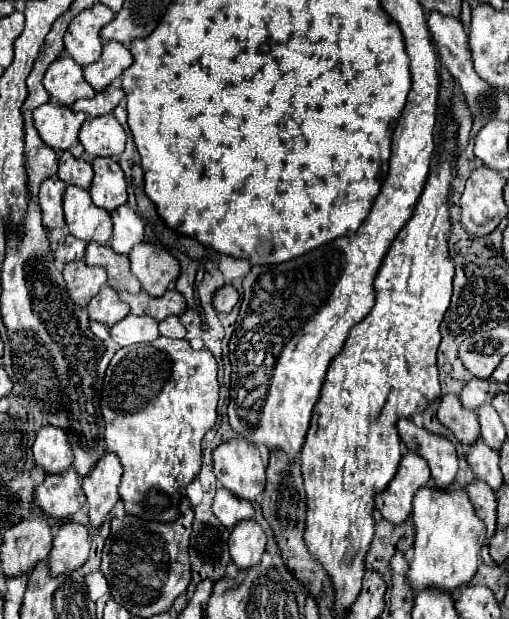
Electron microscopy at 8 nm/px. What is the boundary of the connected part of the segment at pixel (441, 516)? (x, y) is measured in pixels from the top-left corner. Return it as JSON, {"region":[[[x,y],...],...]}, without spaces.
{"region":[[[452,484],[450,488],[422,486],[414,496],[412,510],[416,540],[414,540],[414,560],[406,574],[414,592],[424,588],[442,588],[454,592],[458,586],[468,584],[478,568],[478,552],[486,542],[486,524],[476,514],[468,492]]]}

